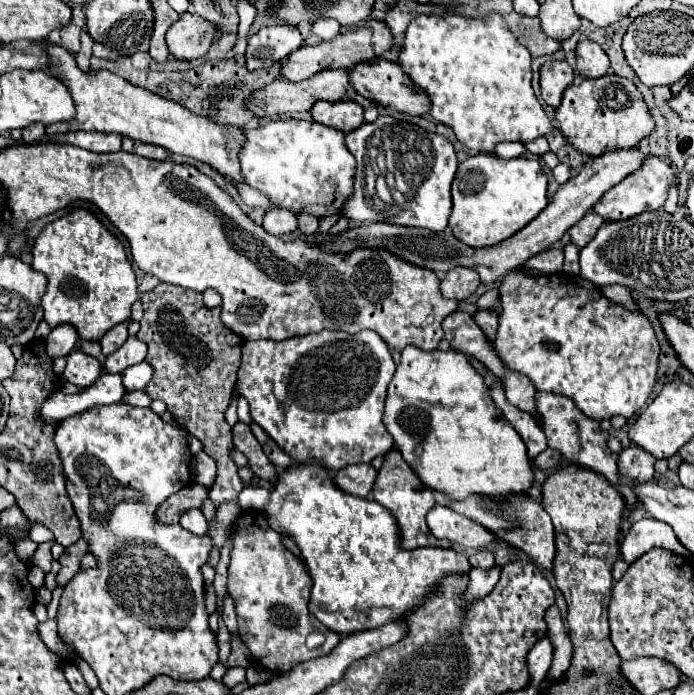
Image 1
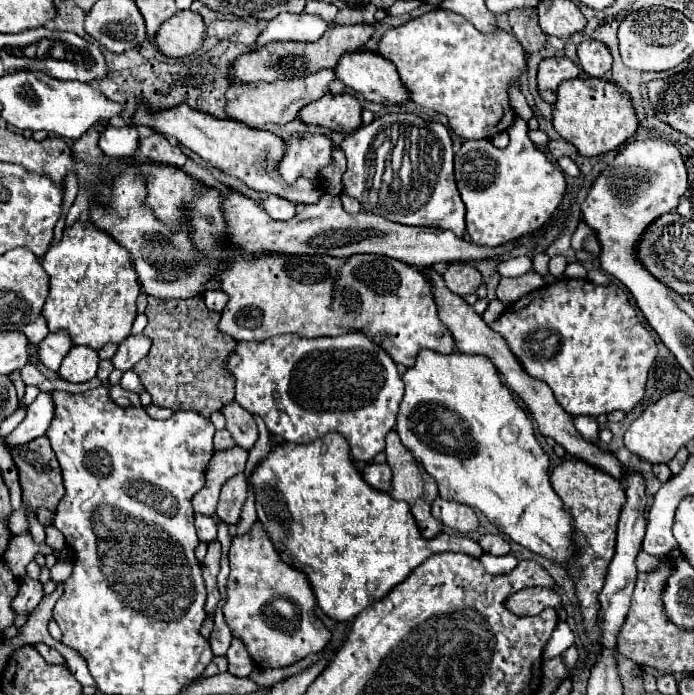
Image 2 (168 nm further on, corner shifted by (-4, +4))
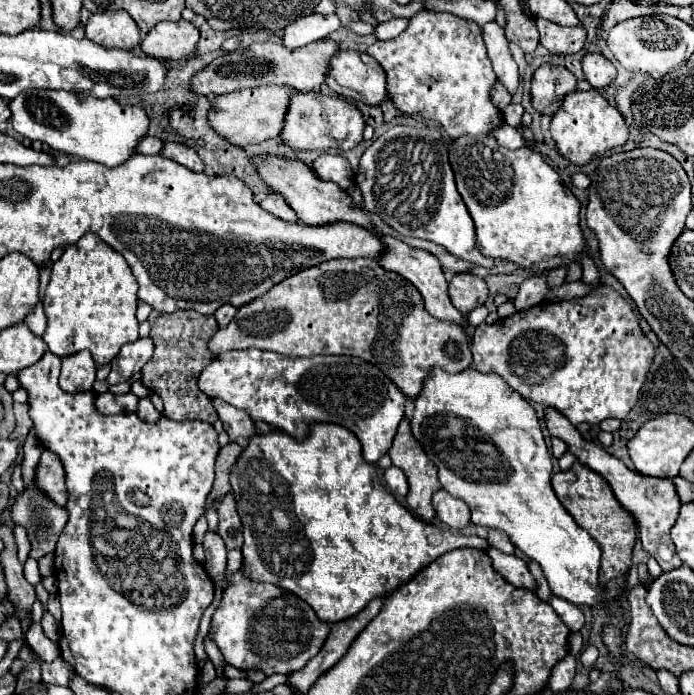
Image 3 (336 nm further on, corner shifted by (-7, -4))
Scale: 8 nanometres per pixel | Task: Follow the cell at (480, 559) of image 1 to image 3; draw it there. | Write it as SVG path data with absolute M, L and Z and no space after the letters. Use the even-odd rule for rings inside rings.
M489 530L489 536L487 536L487 542L491 548L497 548L501 550L503 554L515 554L515 546L509 542L509 538L499 532L499 530Z

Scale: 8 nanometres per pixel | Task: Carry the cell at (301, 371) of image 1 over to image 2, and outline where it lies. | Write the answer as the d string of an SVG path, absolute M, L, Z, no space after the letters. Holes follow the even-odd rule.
M360 332L312 340L282 334L264 342L238 342L226 370L234 376L236 402L260 416L272 434L306 444L336 430L348 440L356 462L370 462L384 450L384 438L396 424L404 394L392 358Z

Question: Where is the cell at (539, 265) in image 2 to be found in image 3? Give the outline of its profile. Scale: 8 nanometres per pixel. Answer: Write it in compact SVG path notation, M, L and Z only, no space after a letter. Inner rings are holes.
M531 276L521 284L519 294L515 296L515 308L527 310L531 306L537 306L537 304L545 302L549 294L551 294L551 288L547 286L545 276Z

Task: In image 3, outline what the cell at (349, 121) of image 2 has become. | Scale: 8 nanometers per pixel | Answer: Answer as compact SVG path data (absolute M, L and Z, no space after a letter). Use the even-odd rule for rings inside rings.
M295 92L295 98L291 98L291 110L287 114L287 128L283 128L281 138L291 148L301 150L351 150L363 140L363 128L365 120L355 104L339 96L325 96L319 92Z

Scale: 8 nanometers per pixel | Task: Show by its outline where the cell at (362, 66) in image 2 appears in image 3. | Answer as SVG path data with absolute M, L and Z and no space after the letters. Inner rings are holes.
M339 50L335 54L325 84L339 96L363 104L379 106L389 100L387 78L379 62L355 50Z

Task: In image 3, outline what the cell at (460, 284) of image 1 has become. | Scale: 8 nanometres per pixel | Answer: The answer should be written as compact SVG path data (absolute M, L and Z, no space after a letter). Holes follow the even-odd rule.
M455 274L453 280L449 282L449 296L453 306L463 312L469 314L473 308L481 306L487 300L487 284L485 280L481 280L475 274Z

